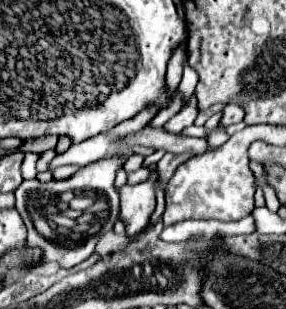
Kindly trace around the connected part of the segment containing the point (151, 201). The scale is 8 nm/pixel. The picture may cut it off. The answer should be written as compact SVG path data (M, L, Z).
M153 171L147 181L139 185L123 185L119 189L119 199L121 199L119 219L123 221L129 239L135 239L147 227L149 217L155 211L157 179L159 179L159 171Z

